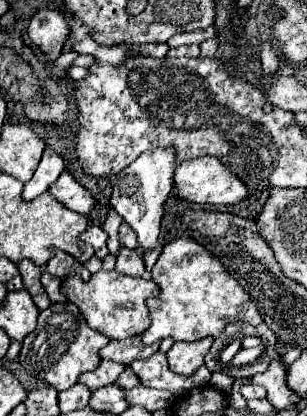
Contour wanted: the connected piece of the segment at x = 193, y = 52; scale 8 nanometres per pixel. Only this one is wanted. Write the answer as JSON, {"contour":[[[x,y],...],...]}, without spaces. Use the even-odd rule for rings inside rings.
{"contour":[[[189,44],[189,46],[179,46],[179,48],[169,48],[167,58],[171,56],[187,56],[187,58],[197,58],[199,56],[199,46],[197,44]]]}

